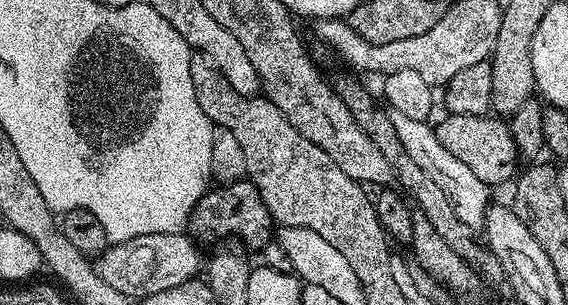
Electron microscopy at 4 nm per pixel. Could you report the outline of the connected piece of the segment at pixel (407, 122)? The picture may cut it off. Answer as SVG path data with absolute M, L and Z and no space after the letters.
M390 112L389 115L404 150L418 164L418 168L427 170L430 176L434 176L434 180L438 180L438 188L446 192L458 220L473 228L483 227L484 217L490 205L488 199L490 187L482 180L478 180L478 176L474 176L474 172L470 172L470 168L466 168L462 160L456 159L451 152L446 152L431 123L407 119L402 112Z

